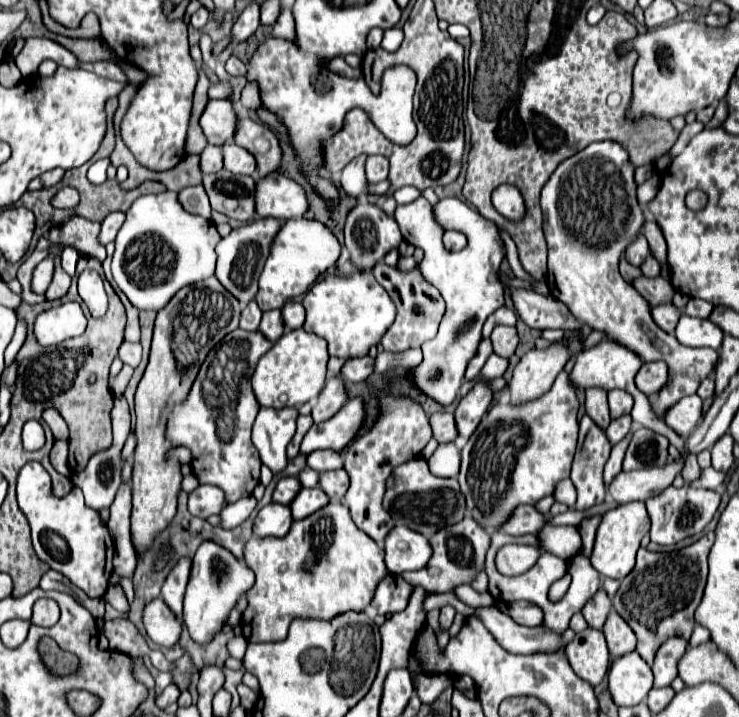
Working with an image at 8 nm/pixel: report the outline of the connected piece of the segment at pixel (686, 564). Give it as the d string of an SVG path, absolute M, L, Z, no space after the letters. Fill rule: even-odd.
M708 532L698 542L674 550L674 552L650 552L646 548L638 550L638 560L634 570L622 580L620 590L614 596L616 612L628 622L628 626L638 636L636 652L652 664L654 652L670 636L690 638L694 628L694 610L702 600L702 592L708 576L708 552L714 544L714 532Z

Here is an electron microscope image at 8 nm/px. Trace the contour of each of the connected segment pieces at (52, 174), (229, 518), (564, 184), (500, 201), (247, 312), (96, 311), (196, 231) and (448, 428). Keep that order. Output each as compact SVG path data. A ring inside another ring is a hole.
M56 168L56 170L48 170L48 172L44 172L42 176L38 176L38 178L34 178L32 182L30 182L30 190L40 190L40 188L50 188L50 186L56 186L60 180L62 180L62 176L64 176L64 170L60 170L60 168Z
M248 496L248 498L242 498L234 504L228 504L220 514L222 516L222 528L240 526L252 514L254 508L256 508L256 498L254 496Z
M604 140L594 142L586 146L584 150L576 152L574 156L566 158L558 164L558 168L552 172L548 182L542 188L542 214L544 214L544 236L548 242L548 288L550 294L568 306L574 318L578 318L584 326L590 330L604 332L604 338L612 342L618 342L638 354L642 362L654 362L664 360L670 370L670 394L660 394L656 414L664 416L668 406L678 402L682 396L694 394L700 386L700 382L712 372L716 364L716 350L712 348L686 348L682 346L674 336L660 330L650 316L648 302L630 288L620 272L618 272L618 260L624 254L624 250L636 240L640 234L646 218L636 198L636 182L634 182L634 166L628 160L628 152L620 148L620 144Z
M502 184L494 190L492 204L504 218L508 218L512 222L520 222L526 216L526 206L518 206L518 198L512 196L510 184Z
M254 300L248 302L248 306L242 310L240 328L244 328L244 330L258 330L260 320L262 320L262 310L258 308L258 304Z
M84 270L78 276L78 294L94 318L102 318L106 314L108 298L106 298L106 290L98 272Z
M166 190L162 194L146 194L146 196L140 196L130 206L130 210L126 212L126 222L114 240L116 252L112 258L112 276L136 308L162 310L180 288L214 276L214 266L216 266L214 248L220 240L222 236L218 234L216 226L210 220L182 208L178 200L178 192Z
M436 412L434 416L430 416L430 422L432 422L434 438L436 438L440 444L454 442L454 440L458 438L454 414L448 414L448 412Z

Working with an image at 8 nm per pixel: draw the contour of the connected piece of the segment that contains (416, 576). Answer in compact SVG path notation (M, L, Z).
M464 518L456 526L446 526L440 534L430 538L434 546L432 562L424 570L418 572L404 572L402 578L412 586L424 586L428 592L450 592L460 584L472 584L480 570L484 570L486 552L490 548L490 536L482 526L476 526L472 518Z

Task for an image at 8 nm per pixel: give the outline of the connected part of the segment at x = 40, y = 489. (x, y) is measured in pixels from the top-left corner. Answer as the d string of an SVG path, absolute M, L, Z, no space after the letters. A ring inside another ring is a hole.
M28 462L18 474L18 506L30 522L32 542L38 558L44 560L52 570L70 578L88 596L104 596L113 571L106 568L106 555L112 557L112 554L106 554L106 550L114 547L114 543L100 518L100 512L84 504L82 490L74 486L66 498L56 498L52 492L52 478L44 466L40 462Z

